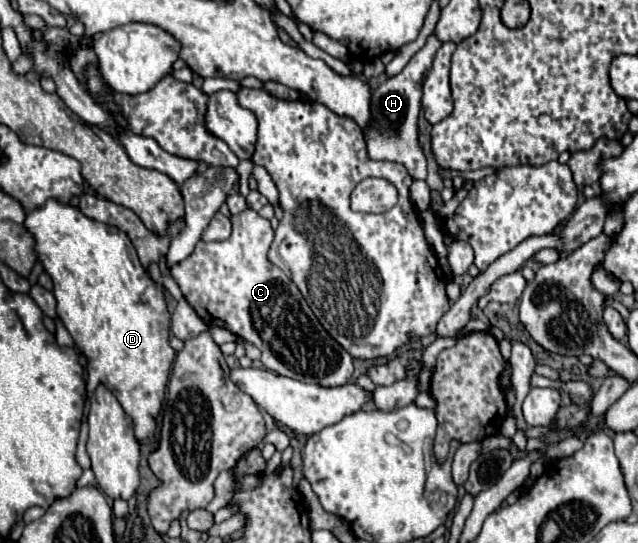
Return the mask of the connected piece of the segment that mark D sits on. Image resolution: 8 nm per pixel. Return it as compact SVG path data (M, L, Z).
M50 199L44 207L34 209L26 217L26 227L36 239L38 259L44 263L44 271L54 281L56 309L64 327L74 339L76 349L86 357L88 367L88 383L86 383L86 405L80 427L76 458L83 469L91 467L91 461L86 450L89 429L87 417L90 410L90 397L98 385L104 385L114 393L122 409L134 423L134 437L140 445L150 445L156 433L156 417L162 411L162 401L166 395L166 383L170 377L170 367L174 363L176 351L168 343L170 335L170 313L166 309L164 291L156 285L146 269L140 265L136 249L132 247L126 233L120 233L116 227L98 223L82 215L80 209L62 205Z

